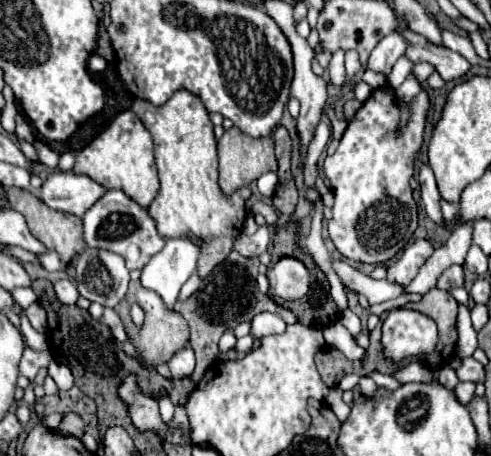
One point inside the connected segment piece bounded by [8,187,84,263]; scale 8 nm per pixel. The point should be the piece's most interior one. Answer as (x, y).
(59, 231)

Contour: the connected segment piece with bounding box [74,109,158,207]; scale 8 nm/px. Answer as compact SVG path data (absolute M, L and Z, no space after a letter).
M132 109L116 115L110 125L76 155L74 173L88 175L106 189L122 189L142 207L148 207L158 193L158 169L152 153L152 135Z

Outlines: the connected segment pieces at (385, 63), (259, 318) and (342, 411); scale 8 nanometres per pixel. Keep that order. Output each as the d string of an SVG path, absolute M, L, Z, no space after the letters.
M392 33L388 37L384 37L374 51L370 53L370 61L368 61L368 69L376 71L376 73L384 73L386 77L390 75L394 63L398 61L398 57L402 57L406 51L406 41L400 33Z
M260 313L252 319L252 335L262 339L266 335L280 335L286 331L286 323L274 313Z
M332 387L332 389L330 389L330 395L328 395L326 403L330 405L330 409L336 413L336 417L338 417L340 421L344 421L344 419L348 417L350 405L346 405L346 403L342 401L342 389L340 389L340 387Z

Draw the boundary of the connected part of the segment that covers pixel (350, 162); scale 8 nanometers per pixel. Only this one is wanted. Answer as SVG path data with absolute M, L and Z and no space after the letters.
M378 87L348 123L340 145L332 157L324 159L324 175L336 195L328 233L336 249L352 261L386 263L414 235L418 209L412 197L410 177L418 149L422 145L424 123L428 111L428 95L420 91L412 101L410 123L400 129L400 103L392 89Z

